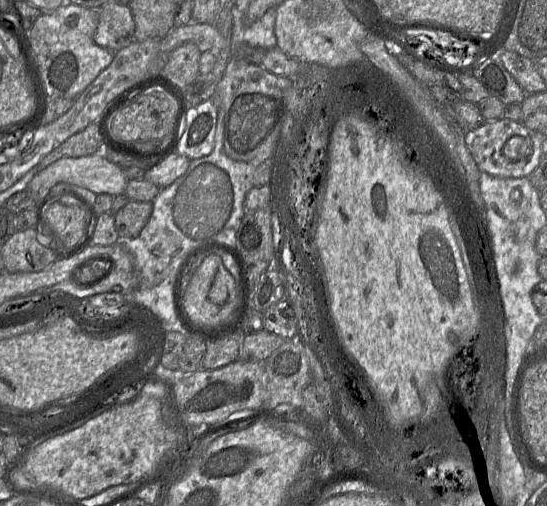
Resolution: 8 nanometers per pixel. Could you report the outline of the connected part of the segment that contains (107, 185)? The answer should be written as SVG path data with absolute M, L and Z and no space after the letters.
M103 151L77 158L63 157L46 167L44 170L38 171L30 181L28 190L32 193L36 202L34 208L48 197L51 189L58 183L79 186L97 195L105 193L112 196L118 196L125 193L128 180L122 168L108 161Z

